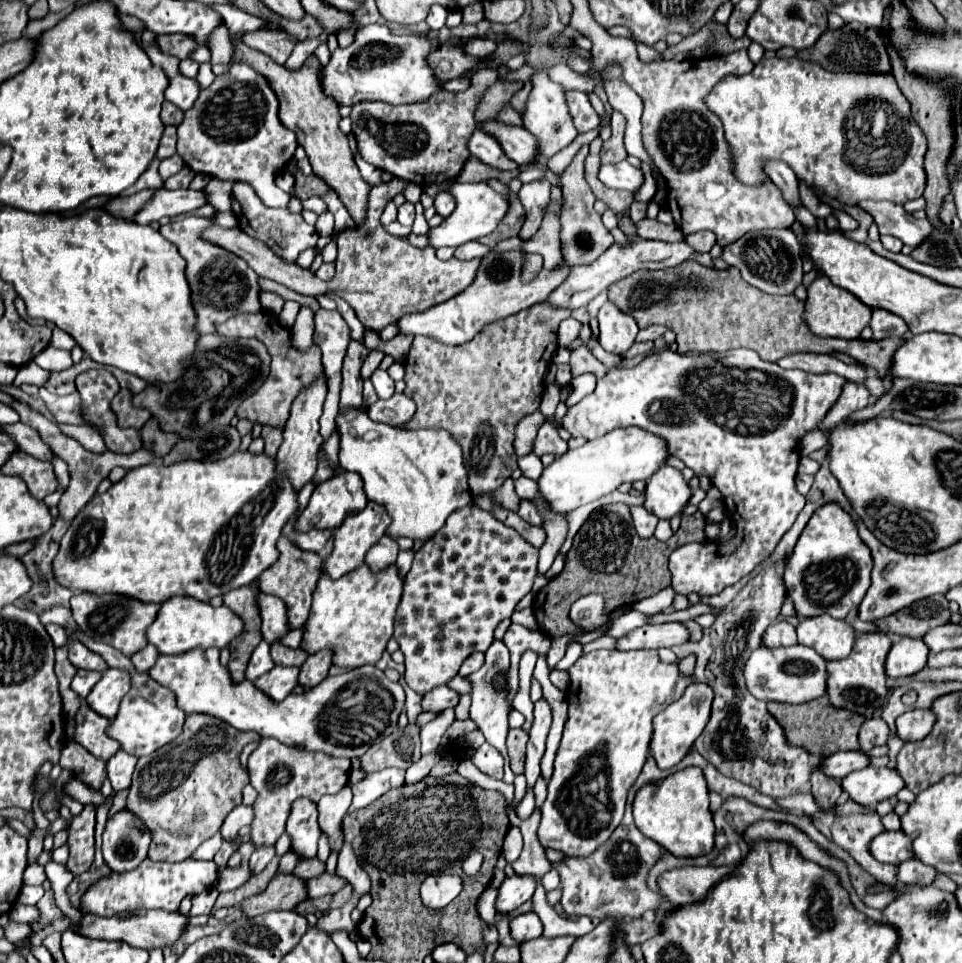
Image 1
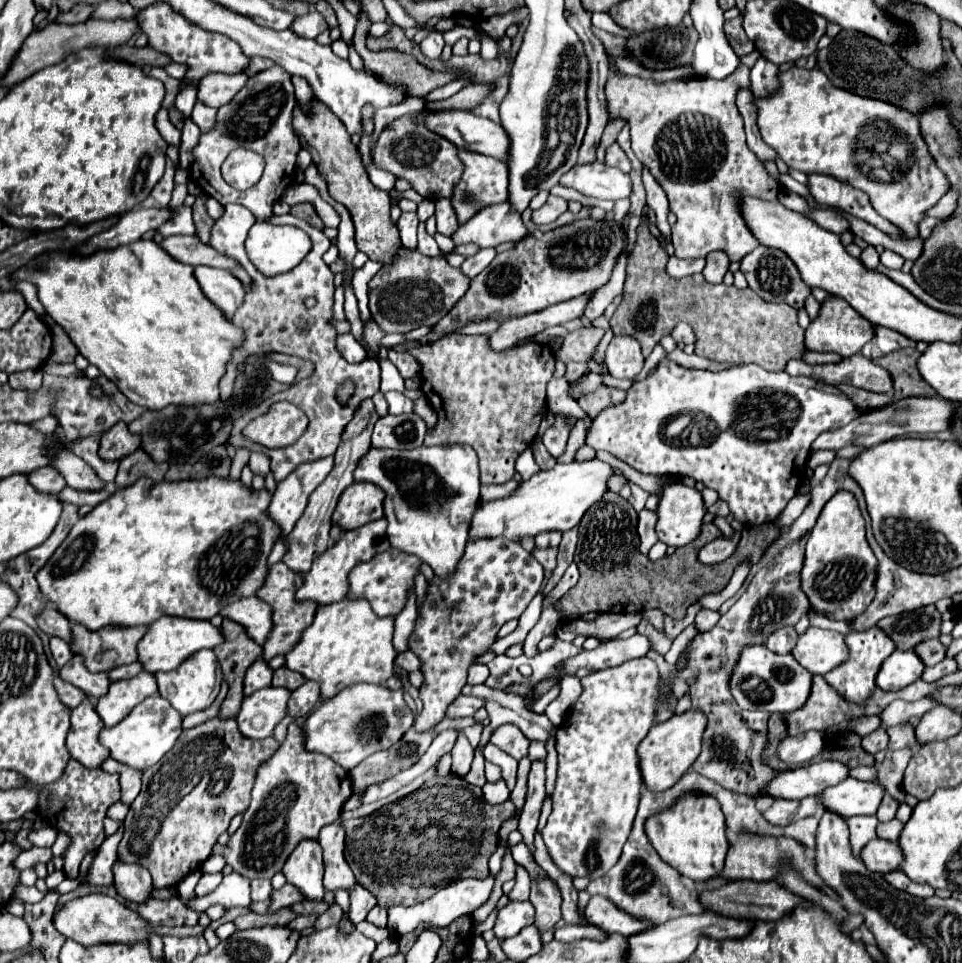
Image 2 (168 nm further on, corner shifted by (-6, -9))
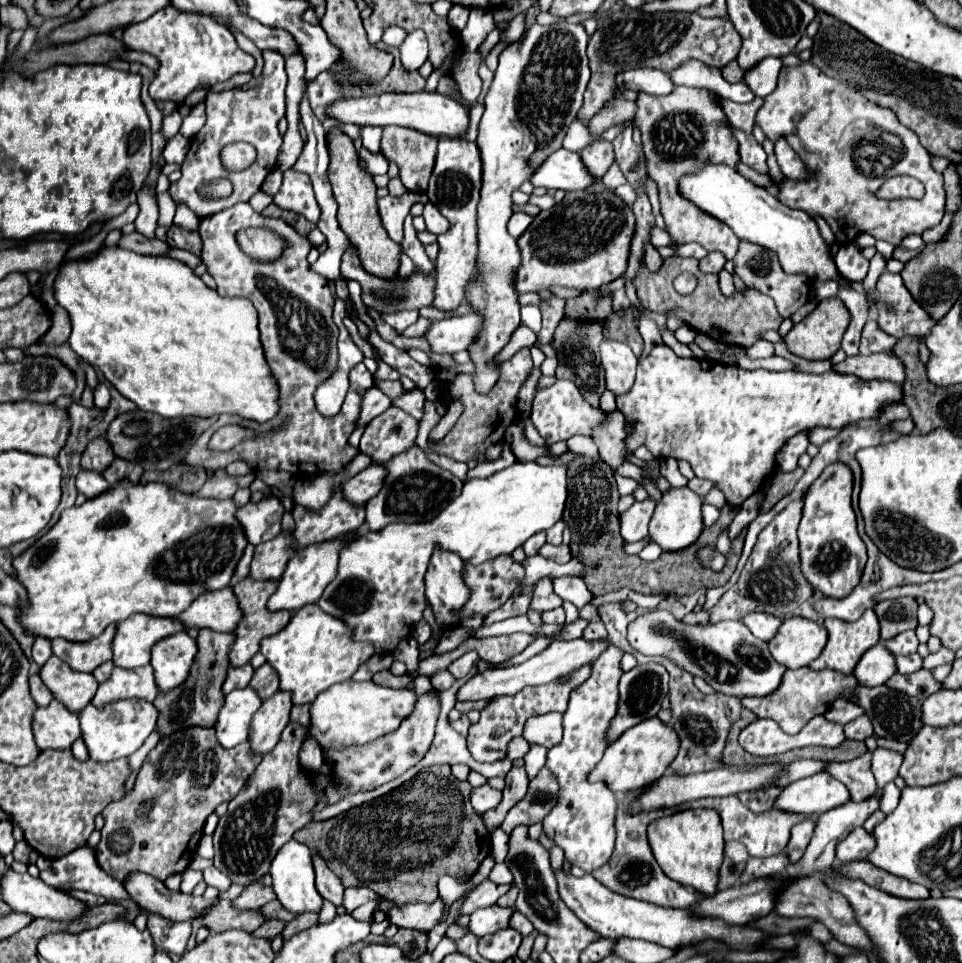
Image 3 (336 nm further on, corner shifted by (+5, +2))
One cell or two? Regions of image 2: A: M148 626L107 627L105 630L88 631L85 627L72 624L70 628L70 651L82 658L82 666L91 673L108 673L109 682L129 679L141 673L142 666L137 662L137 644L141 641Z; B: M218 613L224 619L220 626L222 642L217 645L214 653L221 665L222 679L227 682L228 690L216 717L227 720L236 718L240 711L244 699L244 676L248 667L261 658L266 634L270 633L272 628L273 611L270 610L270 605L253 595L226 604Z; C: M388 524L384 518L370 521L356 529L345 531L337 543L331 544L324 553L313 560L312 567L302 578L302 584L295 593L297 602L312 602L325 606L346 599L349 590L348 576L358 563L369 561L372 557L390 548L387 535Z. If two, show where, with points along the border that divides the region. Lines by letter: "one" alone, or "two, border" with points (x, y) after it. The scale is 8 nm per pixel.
A: two, border (136, 662), (115, 666), (107, 672)
B: two, border (224, 620), (228, 618), (234, 621), (255, 642), (261, 645)
C: one

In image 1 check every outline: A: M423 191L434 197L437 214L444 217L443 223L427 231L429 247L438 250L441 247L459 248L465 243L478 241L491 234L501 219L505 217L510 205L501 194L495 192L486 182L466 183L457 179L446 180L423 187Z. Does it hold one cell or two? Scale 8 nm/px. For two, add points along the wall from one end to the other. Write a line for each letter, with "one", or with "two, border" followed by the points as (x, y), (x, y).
A: two, border (434, 197), (441, 190), (445, 190), (454, 200), (455, 205), (452, 211), (444, 218)

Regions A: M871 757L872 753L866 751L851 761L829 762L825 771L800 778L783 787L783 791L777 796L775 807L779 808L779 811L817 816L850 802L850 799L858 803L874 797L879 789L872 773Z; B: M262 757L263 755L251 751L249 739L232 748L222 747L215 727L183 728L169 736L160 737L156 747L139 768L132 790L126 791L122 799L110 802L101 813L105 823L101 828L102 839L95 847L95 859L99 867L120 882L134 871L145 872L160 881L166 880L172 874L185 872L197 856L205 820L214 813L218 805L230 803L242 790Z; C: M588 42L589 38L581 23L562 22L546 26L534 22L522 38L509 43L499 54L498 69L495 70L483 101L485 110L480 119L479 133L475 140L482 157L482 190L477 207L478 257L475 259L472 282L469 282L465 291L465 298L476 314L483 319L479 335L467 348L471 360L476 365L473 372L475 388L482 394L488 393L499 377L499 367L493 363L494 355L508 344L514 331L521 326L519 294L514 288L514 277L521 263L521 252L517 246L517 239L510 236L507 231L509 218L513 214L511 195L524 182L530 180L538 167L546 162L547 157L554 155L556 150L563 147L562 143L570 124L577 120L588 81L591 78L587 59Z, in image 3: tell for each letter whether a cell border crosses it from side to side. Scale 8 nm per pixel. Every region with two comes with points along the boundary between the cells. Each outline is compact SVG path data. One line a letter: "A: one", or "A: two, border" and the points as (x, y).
A: two, border (825, 771), (845, 786), (851, 798)
B: one
C: one

